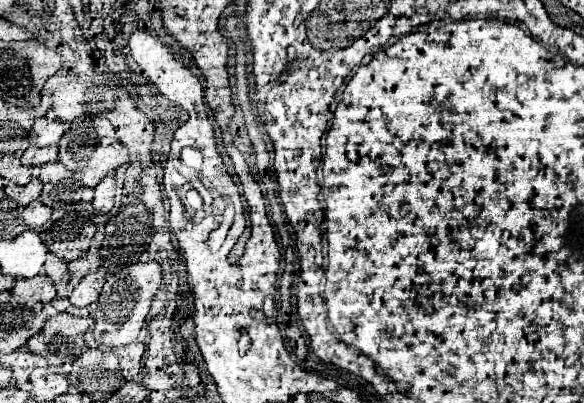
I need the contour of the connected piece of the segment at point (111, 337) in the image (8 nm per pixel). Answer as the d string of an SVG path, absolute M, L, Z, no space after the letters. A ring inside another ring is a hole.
M143 262L135 264L131 268L121 268L119 272L113 272L105 278L101 296L97 300L97 312L95 312L95 326L91 330L91 336L95 344L101 344L105 348L121 348L125 344L131 344L143 326L143 320L149 312L151 300L161 284L161 266L157 262Z

